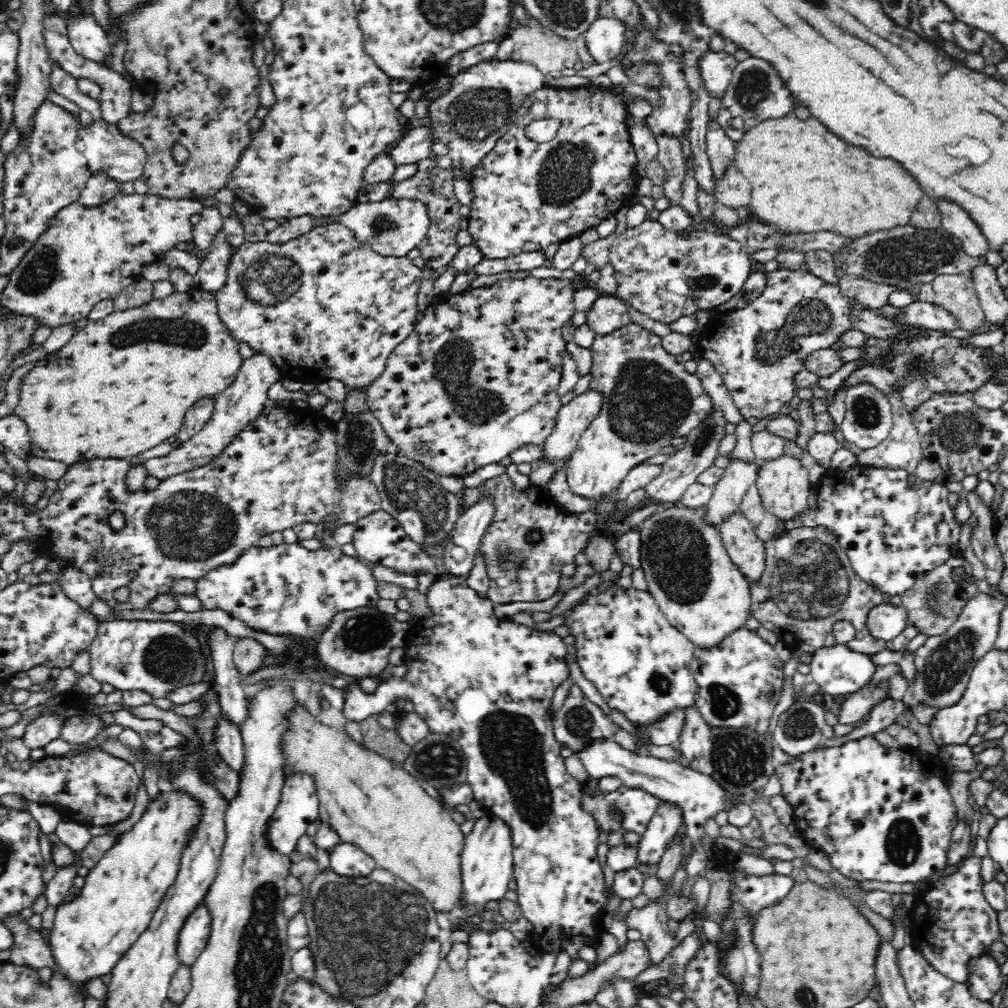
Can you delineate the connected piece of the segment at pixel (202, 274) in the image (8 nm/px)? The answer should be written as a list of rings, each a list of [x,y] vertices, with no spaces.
[[[222,231],[217,234],[206,262],[199,265],[195,275],[196,287],[216,296],[226,288],[228,283],[228,268],[233,255],[233,247],[224,239]]]

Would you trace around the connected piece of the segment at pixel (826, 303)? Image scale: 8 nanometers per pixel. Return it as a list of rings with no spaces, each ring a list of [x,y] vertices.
[[[777,269],[765,275],[768,282],[763,294],[742,310],[719,311],[713,316],[712,322],[704,326],[697,345],[699,353],[710,360],[724,377],[739,415],[744,418],[779,416],[782,406],[796,395],[792,380],[795,372],[803,367],[802,358],[815,349],[831,348],[843,333],[852,328],[848,321],[850,301],[839,294],[837,286],[826,283],[814,274],[801,271]]]

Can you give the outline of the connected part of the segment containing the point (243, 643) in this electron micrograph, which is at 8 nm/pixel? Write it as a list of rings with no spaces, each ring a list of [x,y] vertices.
[[[242,637],[234,643],[232,660],[240,677],[248,678],[263,666],[267,649],[256,639]]]

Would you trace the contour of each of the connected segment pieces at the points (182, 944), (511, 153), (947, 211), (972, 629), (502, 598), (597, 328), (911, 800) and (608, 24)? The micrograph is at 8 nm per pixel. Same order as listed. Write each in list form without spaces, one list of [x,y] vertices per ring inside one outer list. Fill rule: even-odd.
[[[204,898],[188,915],[179,934],[179,959],[186,964],[200,956],[212,932],[212,909]]]
[[[600,87],[538,88],[519,106],[514,126],[500,139],[490,154],[469,176],[474,198],[468,214],[468,234],[478,247],[483,259],[496,260],[518,256],[522,252],[546,249],[549,244],[560,243],[564,238],[580,235],[602,220],[622,209],[622,204],[635,199],[636,186],[630,181],[630,172],[636,162],[634,149],[624,120],[628,110],[621,95],[602,92]],[[550,118],[560,121],[556,136],[548,142],[536,142],[525,135],[524,126]]]
[[[934,198],[940,211],[941,226],[962,239],[964,250],[972,262],[980,260],[989,244],[978,223],[957,202],[947,198]]]
[[[982,587],[974,598],[970,599],[953,627],[940,636],[928,637],[924,645],[912,655],[917,666],[917,677],[905,692],[902,701],[909,708],[918,704],[927,704],[940,709],[954,706],[966,690],[974,665],[985,654],[994,650],[994,641],[998,638],[1001,614],[1007,602],[995,595],[995,590]]]
[[[506,473],[487,480],[480,487],[464,487],[460,494],[464,507],[474,504],[488,488],[495,492],[497,509],[481,541],[489,574],[487,597],[496,604],[542,602],[552,598],[563,583],[564,566],[585,552],[590,535],[599,530],[601,517],[596,511],[566,511],[553,500],[545,486],[534,486],[518,495]]]
[[[600,294],[586,314],[586,324],[598,335],[608,335],[630,323],[629,305],[617,296]]]
[[[867,735],[848,742],[840,747],[824,747],[812,750],[797,756],[792,756],[790,762],[780,764],[775,768],[775,774],[780,782],[780,796],[784,802],[788,802],[794,816],[792,821],[800,836],[807,842],[810,848],[826,853],[835,869],[841,872],[844,877],[855,879],[856,881],[881,881],[891,883],[915,883],[926,879],[936,868],[942,868],[946,860],[948,844],[950,844],[950,832],[960,823],[957,819],[957,810],[952,802],[950,788],[943,782],[943,774],[946,773],[947,763],[939,759],[939,756],[932,752],[914,751],[914,748],[885,748],[881,746],[873,737]]]
[[[596,19],[585,30],[585,43],[594,63],[614,60],[620,54],[624,27],[612,19]]]

